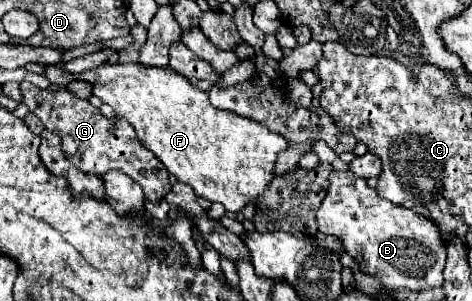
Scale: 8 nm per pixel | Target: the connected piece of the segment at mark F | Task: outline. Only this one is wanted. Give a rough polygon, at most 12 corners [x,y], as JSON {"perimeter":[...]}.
{"perimeter":[[171,67],[77,73],[177,181],[239,213],[289,143]]}

